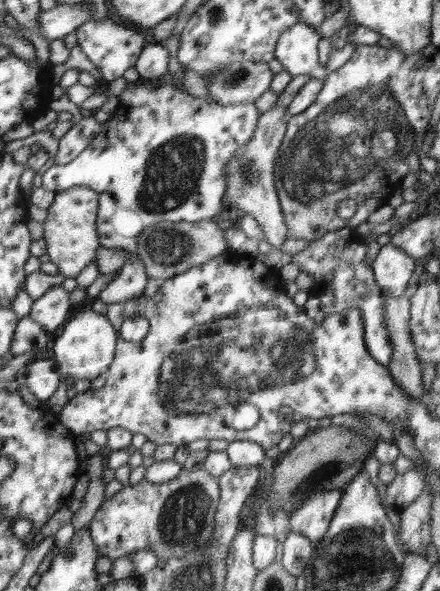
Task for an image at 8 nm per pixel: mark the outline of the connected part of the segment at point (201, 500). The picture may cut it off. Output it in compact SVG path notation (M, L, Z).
M181 470L179 476L161 484L141 481L137 485L123 487L118 493L102 502L93 520L88 524L93 544L100 555L111 560L138 550L152 550L159 558L183 558L186 554L202 550L212 540L217 505L220 501L218 480L205 470Z

